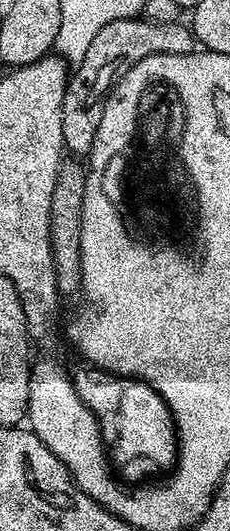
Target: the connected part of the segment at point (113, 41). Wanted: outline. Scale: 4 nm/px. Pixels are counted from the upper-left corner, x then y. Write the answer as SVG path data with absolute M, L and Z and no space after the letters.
M145 17L108 21L108 25L96 33L92 45L88 45L84 61L80 61L69 76L64 105L60 109L63 148L74 157L89 156L92 141L96 141L96 128L100 125L100 113L104 113L110 88L133 63L153 55L191 55L195 49L194 32L182 21L156 23Z

